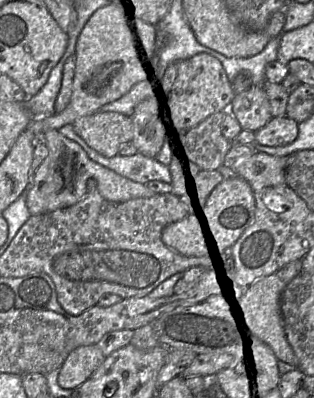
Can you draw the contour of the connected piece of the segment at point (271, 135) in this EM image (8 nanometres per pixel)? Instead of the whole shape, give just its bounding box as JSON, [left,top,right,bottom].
[255,116,298,147]

